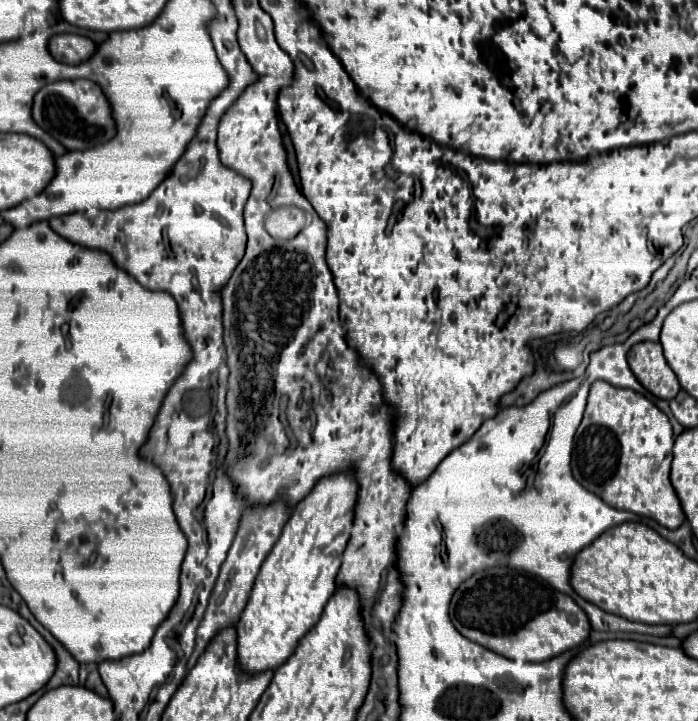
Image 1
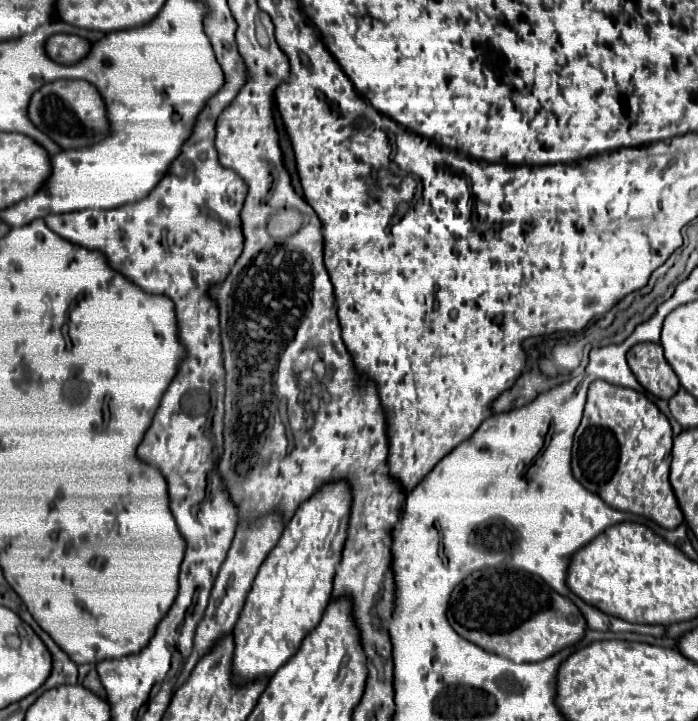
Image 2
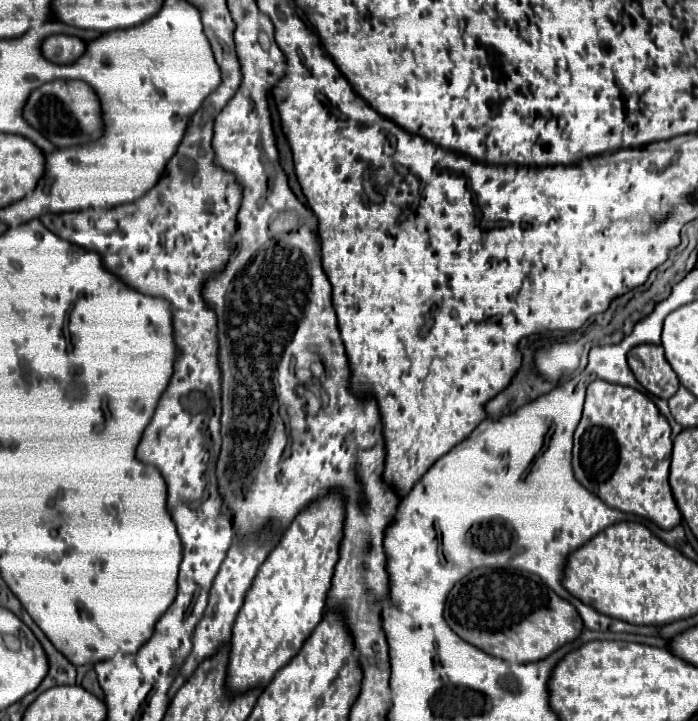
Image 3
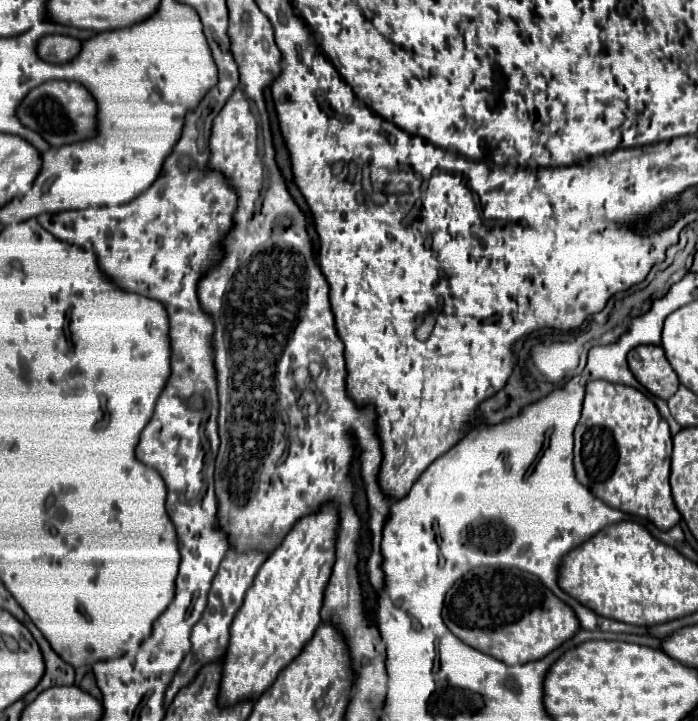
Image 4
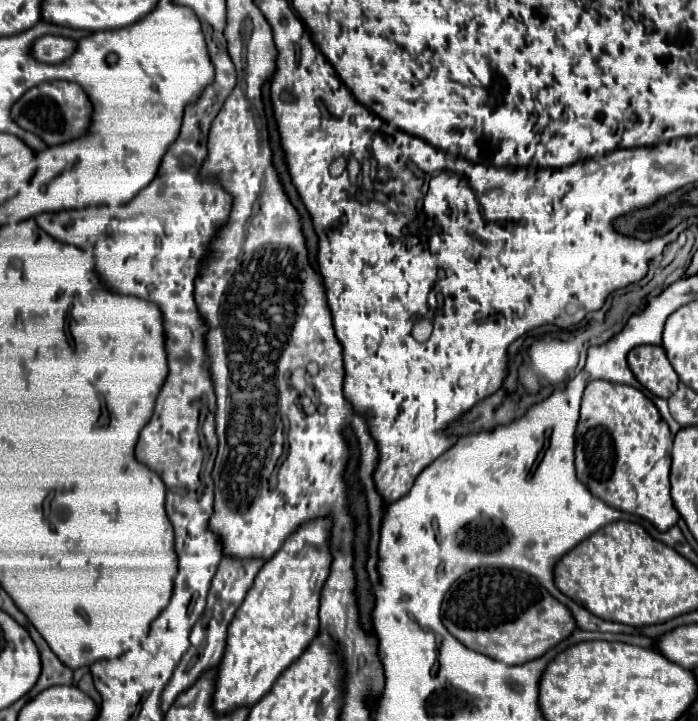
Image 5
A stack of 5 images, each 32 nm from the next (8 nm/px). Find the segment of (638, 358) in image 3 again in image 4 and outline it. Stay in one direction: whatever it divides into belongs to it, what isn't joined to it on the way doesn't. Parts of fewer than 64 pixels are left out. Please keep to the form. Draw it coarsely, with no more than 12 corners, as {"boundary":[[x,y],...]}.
{"boundary":[[636,346],[628,366],[654,396],[676,394],[678,376],[662,346]]}

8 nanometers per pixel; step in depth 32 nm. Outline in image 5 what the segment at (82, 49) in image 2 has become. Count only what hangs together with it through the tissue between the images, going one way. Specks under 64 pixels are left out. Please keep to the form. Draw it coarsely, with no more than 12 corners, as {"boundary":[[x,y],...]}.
{"boundary":[[42,36],[32,54],[46,64],[60,64],[76,52],[78,42]]}

